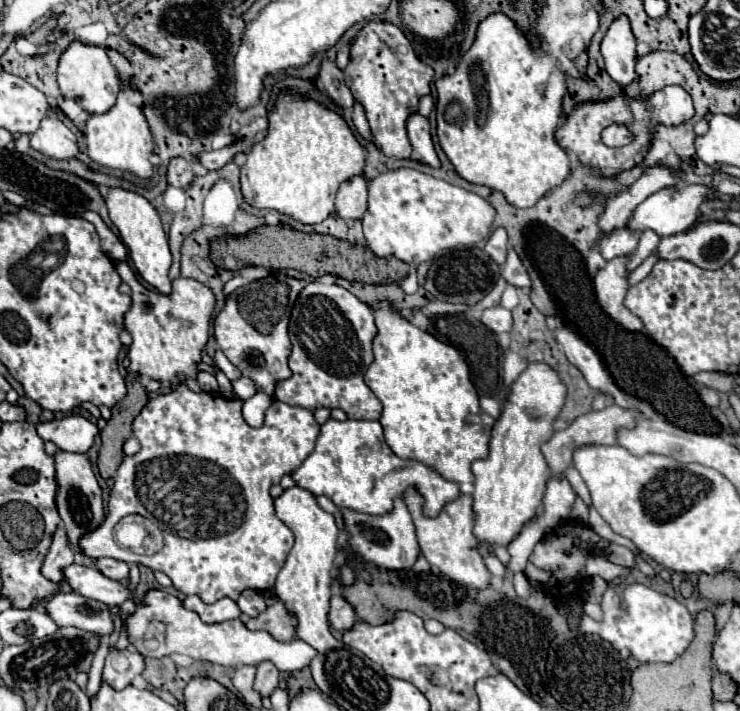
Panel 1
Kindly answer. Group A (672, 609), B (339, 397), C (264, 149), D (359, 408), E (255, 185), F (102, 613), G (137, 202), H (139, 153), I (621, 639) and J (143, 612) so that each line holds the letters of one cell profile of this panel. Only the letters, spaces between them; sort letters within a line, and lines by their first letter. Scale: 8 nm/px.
A I
B D
C E
F
G
H
J

